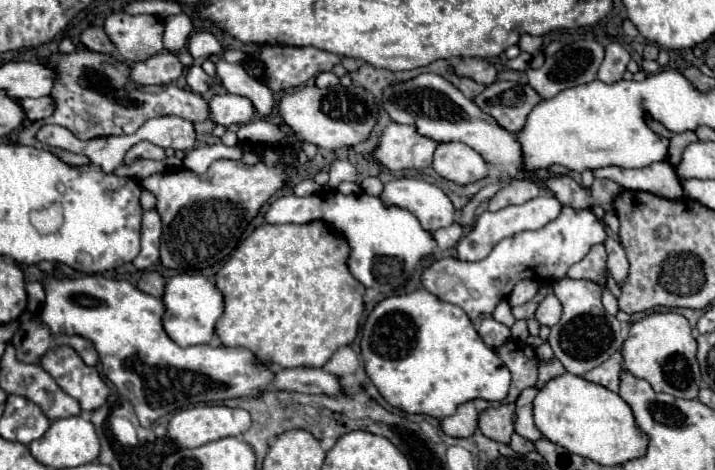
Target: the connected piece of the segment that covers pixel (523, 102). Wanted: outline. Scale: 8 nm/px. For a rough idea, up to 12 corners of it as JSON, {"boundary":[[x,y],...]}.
{"boundary":[[495,81],[473,101],[517,133],[541,97],[527,83]]}

